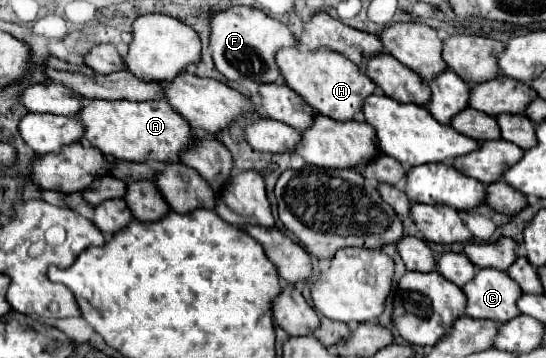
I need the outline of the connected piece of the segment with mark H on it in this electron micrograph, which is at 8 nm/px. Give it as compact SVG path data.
M281 47L275 53L275 63L285 79L285 85L289 85L317 113L331 119L353 119L361 111L365 97L377 89L377 85L365 77L355 63L349 63L347 57L327 47L309 53L303 53L297 47Z

